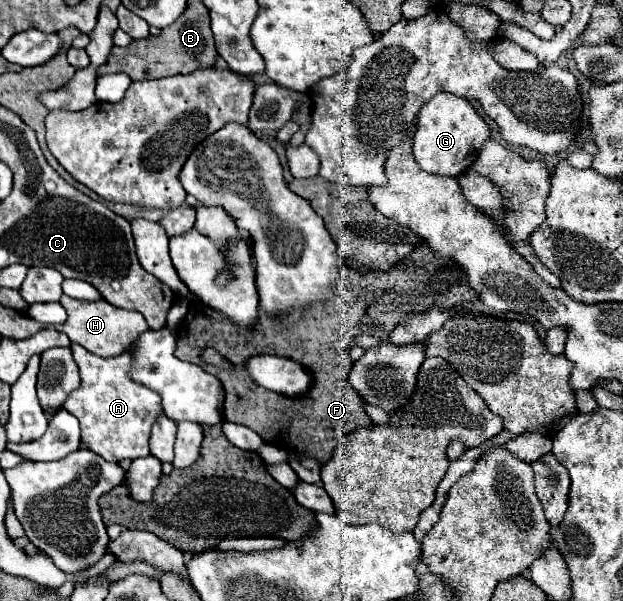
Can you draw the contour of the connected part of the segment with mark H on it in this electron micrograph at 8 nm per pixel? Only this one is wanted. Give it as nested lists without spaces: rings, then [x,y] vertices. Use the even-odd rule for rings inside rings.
[[[63,294],[61,302],[63,302],[63,308],[67,308],[67,322],[63,326],[51,326],[51,328],[65,332],[71,342],[81,344],[85,350],[89,350],[91,354],[97,354],[101,358],[111,358],[111,356],[119,356],[123,352],[127,352],[127,348],[135,342],[139,332],[147,330],[147,324],[139,312],[111,306],[105,300],[81,302],[81,300],[75,300],[75,298],[69,298]]]

